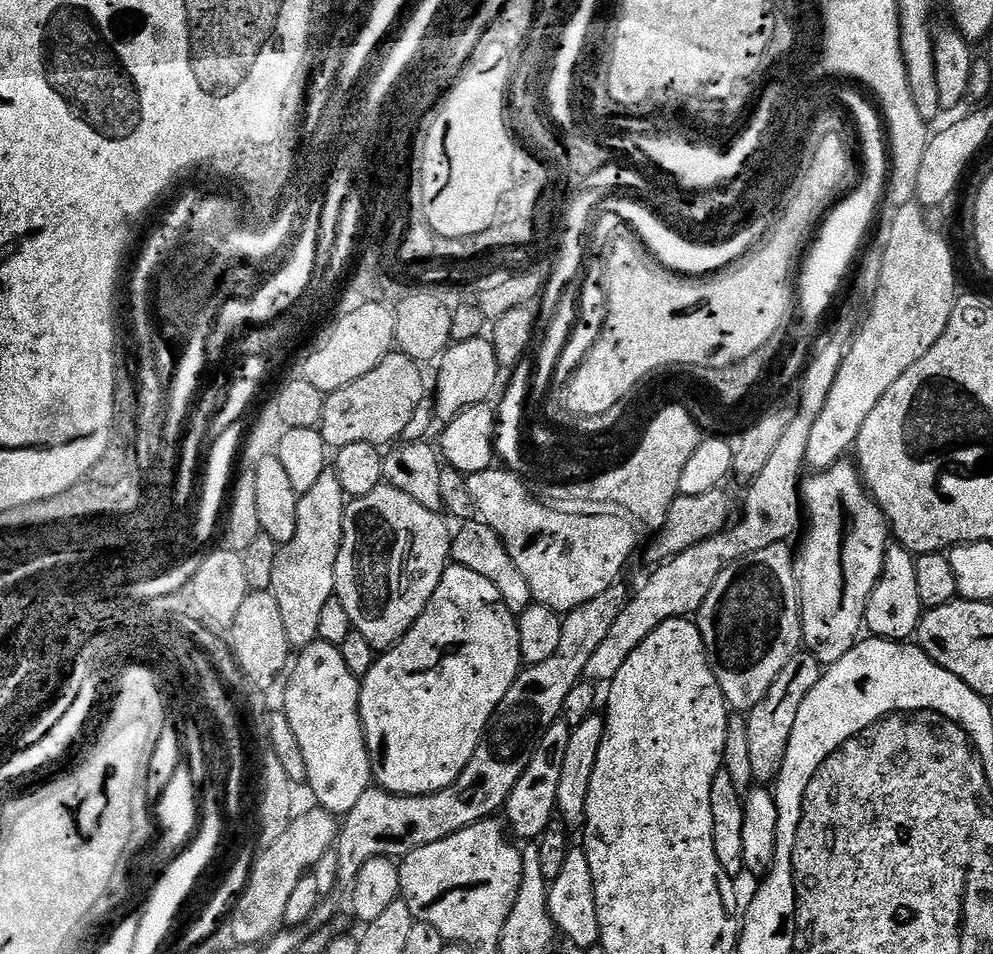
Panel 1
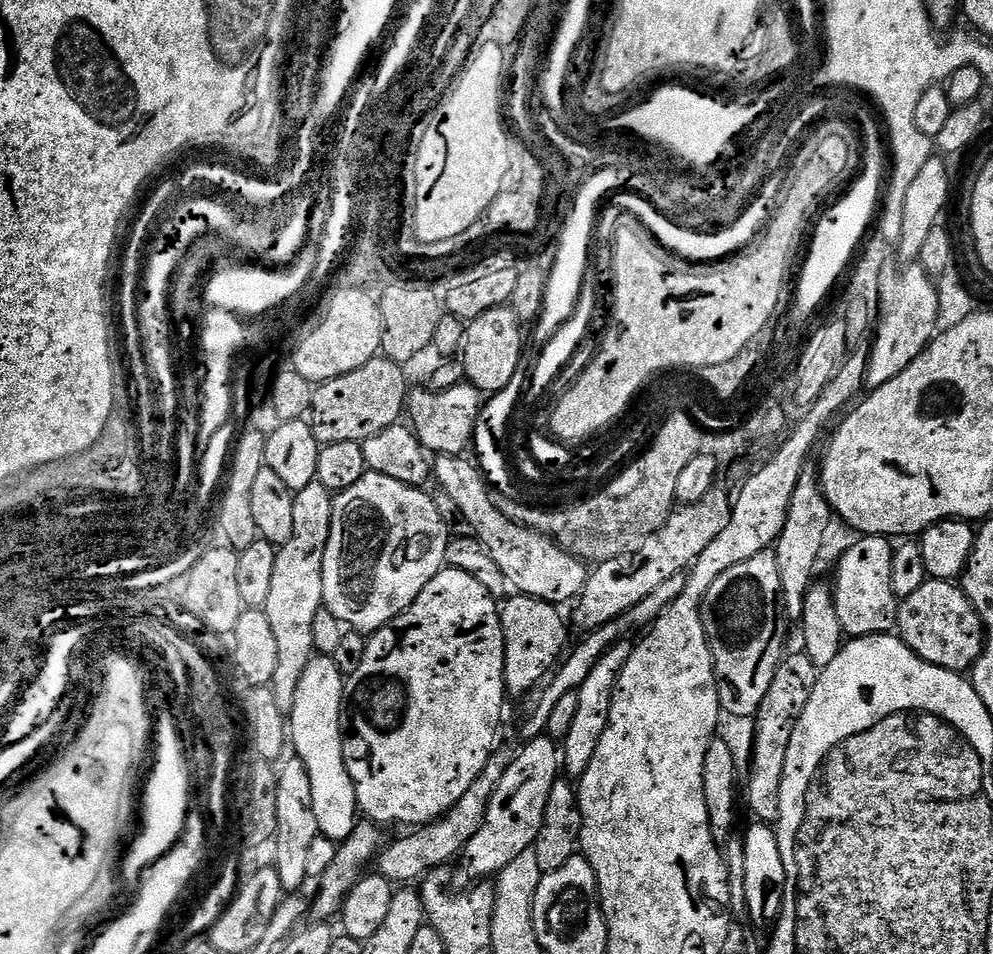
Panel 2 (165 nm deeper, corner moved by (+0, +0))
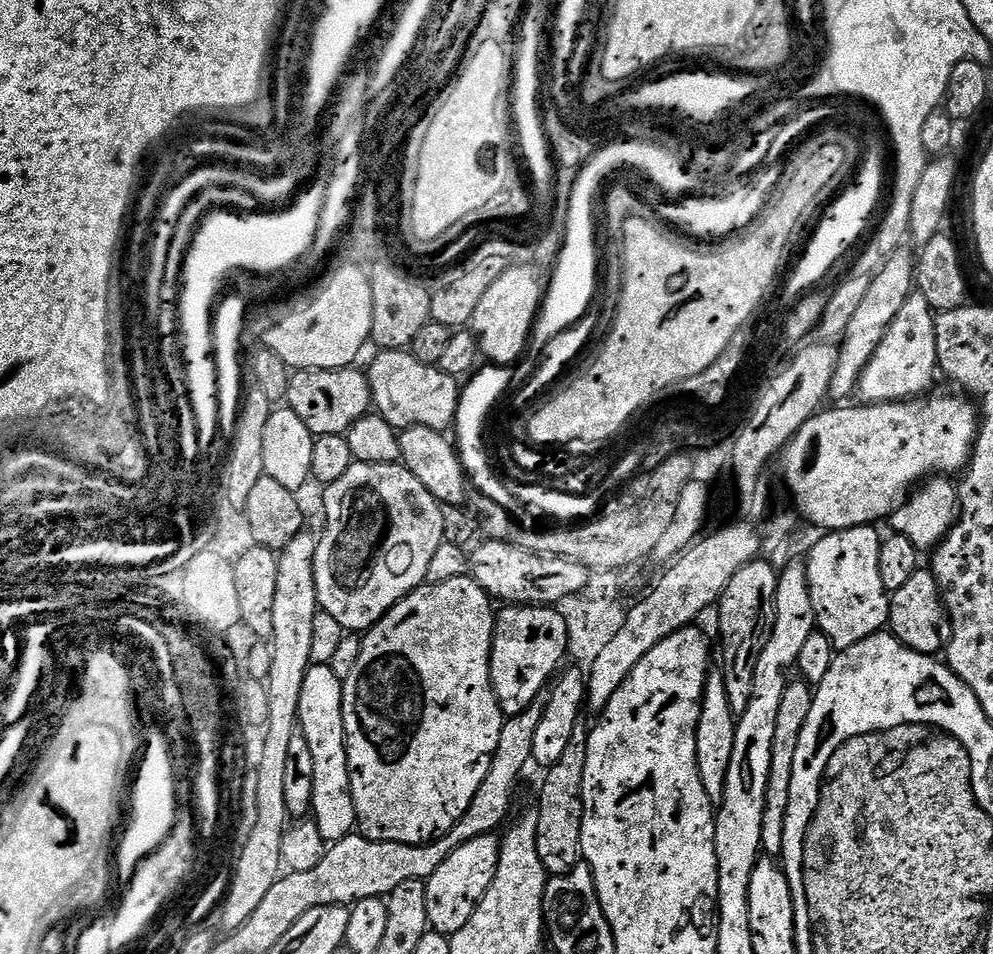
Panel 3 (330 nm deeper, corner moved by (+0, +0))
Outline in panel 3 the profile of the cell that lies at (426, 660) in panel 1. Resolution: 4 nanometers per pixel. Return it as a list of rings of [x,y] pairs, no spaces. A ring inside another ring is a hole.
[[[467,575],[462,578],[450,578],[450,582],[421,584],[420,587],[403,596],[374,627],[363,633],[358,662],[354,662],[354,670],[350,670],[350,674],[343,680],[344,693],[342,694],[344,741],[348,751],[350,790],[356,807],[359,835],[374,842],[428,844],[447,834],[460,821],[462,814],[466,814],[470,802],[474,802],[474,794],[478,794],[478,786],[482,786],[490,770],[490,762],[498,750],[498,738],[502,738],[502,726],[506,719],[504,711],[500,709],[500,703],[496,701],[490,674],[492,635],[495,629],[496,612],[493,601],[488,593],[482,590],[482,586],[478,586],[471,575]]]

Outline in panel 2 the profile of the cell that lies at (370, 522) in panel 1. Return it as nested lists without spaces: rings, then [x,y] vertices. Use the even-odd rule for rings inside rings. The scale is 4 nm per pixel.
[[[367,471],[361,480],[354,482],[354,486],[350,486],[350,490],[335,493],[332,501],[330,538],[326,542],[326,554],[322,558],[322,590],[324,591],[324,607],[329,608],[334,614],[334,618],[338,618],[341,624],[347,626],[351,631],[371,634],[379,628],[385,628],[394,618],[398,618],[412,605],[414,598],[418,598],[418,594],[422,594],[422,590],[426,590],[428,583],[439,574],[441,568],[445,567],[444,559],[450,536],[438,514],[438,506],[434,506],[431,495],[424,491],[423,487],[403,484],[394,478],[386,478],[377,472]]]

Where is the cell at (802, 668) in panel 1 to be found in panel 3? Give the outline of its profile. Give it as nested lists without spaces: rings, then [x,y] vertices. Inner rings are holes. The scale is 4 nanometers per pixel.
[[[796,678],[786,686],[786,694],[782,694],[782,702],[778,706],[778,722],[774,726],[774,746],[770,758],[770,778],[766,782],[766,806],[762,814],[762,842],[760,843],[761,849],[772,858],[779,857],[784,851],[786,810],[790,806],[790,778],[794,778],[794,750],[798,750],[798,738],[802,734],[802,726],[806,726],[806,718],[810,718],[813,695],[813,685],[803,678]]]

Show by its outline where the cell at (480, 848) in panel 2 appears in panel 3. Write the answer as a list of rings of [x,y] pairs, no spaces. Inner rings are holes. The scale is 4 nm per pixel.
[[[496,834],[475,836],[470,842],[462,842],[434,874],[424,881],[426,890],[426,918],[428,927],[433,932],[452,937],[470,922],[478,902],[490,890],[490,882],[494,882],[494,874],[498,874],[498,858],[500,857],[501,837]]]

